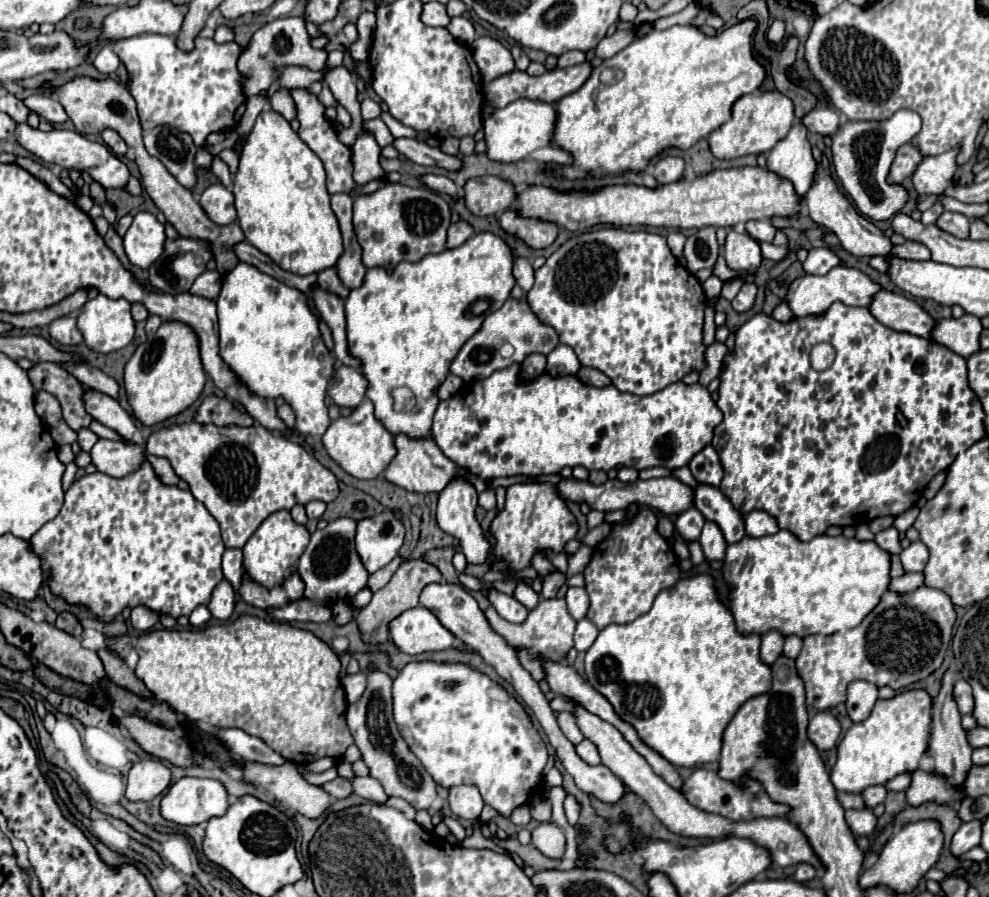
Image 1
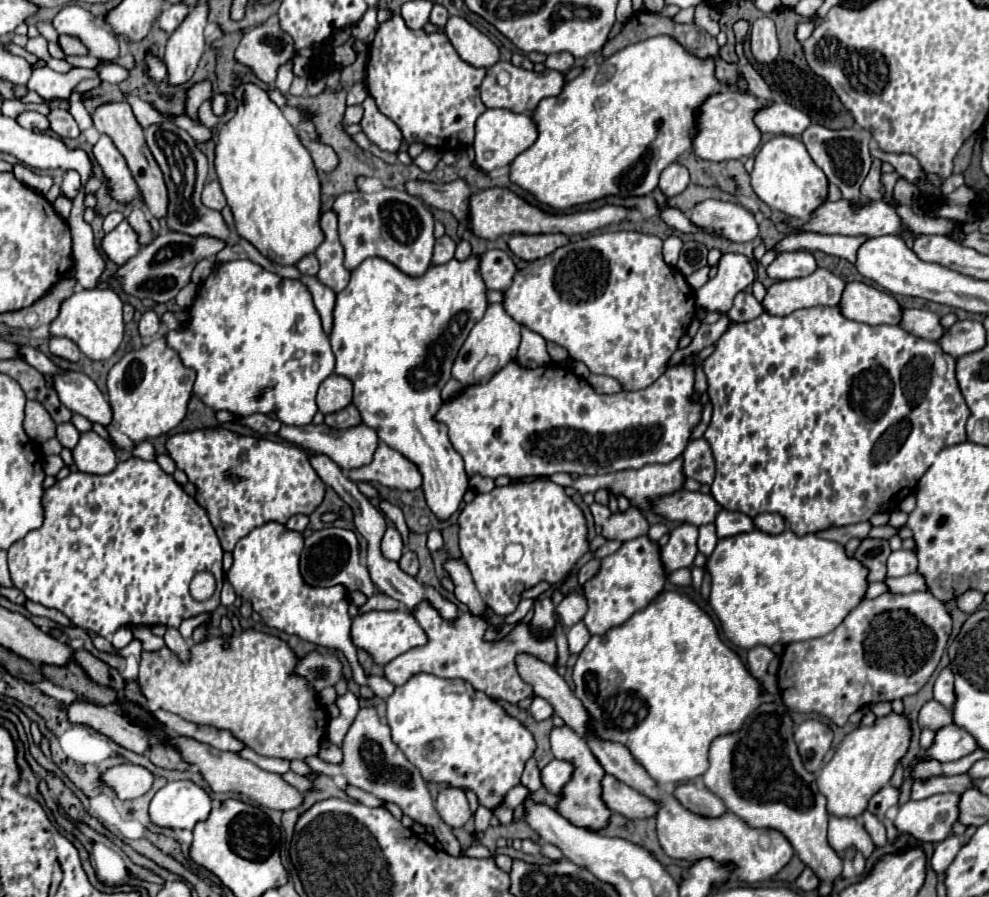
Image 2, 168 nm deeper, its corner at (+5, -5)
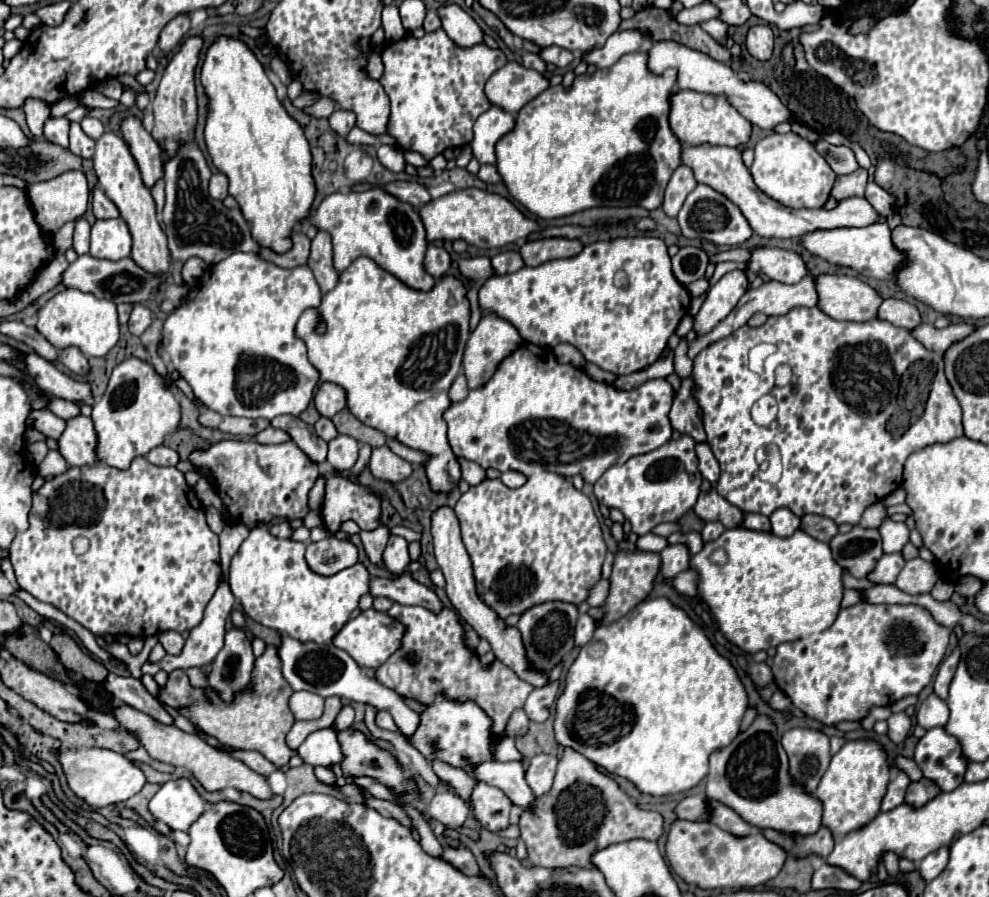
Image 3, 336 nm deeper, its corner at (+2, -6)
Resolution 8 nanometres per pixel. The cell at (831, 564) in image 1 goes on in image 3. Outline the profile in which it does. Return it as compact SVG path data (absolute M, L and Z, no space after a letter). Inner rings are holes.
M743 526L731 528L717 540L705 542L703 550L691 556L689 564L699 578L697 594L707 602L719 630L747 654L823 632L841 610L843 570L833 560L829 546L803 530L779 538L773 532L757 532ZM717 548L727 552L725 564L711 562L711 554Z

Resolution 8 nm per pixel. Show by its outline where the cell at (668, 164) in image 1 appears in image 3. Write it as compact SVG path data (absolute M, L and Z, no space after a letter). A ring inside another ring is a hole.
M681 164L681 166L673 172L673 176L671 176L671 180L669 180L669 186L667 186L667 190L665 190L665 200L663 200L663 206L661 206L663 212L665 212L667 216L675 218L677 212L681 210L687 194L693 192L695 186L697 186L697 180L695 180L695 176L693 176L693 170Z

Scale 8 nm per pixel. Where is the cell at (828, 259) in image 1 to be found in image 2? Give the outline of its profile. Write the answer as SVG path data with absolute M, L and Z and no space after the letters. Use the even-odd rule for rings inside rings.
M792 251L792 253L780 253L768 267L768 275L772 279L780 281L780 279L808 277L816 269L818 269L818 265L810 251Z

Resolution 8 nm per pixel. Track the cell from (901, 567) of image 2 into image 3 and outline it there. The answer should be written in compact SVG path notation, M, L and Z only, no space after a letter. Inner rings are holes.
M883 554L877 560L877 566L867 574L869 582L875 584L891 584L897 580L897 574L901 572L905 560L901 554Z

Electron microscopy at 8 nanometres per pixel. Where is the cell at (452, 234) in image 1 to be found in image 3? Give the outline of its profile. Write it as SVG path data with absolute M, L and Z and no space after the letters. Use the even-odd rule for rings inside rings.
M429 244L429 246L427 246L427 252L425 252L423 266L425 266L425 270L427 270L433 278L441 278L441 276L449 270L451 258L449 258L449 254L447 254L443 248L437 248L437 246Z

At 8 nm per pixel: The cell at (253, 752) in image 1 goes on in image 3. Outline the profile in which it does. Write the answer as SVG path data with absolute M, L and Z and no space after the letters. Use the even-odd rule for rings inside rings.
M113 672L107 674L105 682L101 682L101 686L111 692L111 696L115 698L115 702L121 704L129 704L149 716L153 716L155 720L163 722L163 724L173 724L173 718L165 712L165 708L159 704L157 698L153 698L145 686L141 684L141 680L135 680L133 676L117 676Z

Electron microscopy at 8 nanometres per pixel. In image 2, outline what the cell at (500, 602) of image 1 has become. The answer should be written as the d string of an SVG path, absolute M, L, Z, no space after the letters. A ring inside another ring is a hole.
M534 481L534 483L520 483L520 485L508 485L508 487L496 487L490 493L476 493L474 501L468 503L458 517L460 523L460 551L464 555L464 561L474 577L476 589L480 591L484 603L500 617L512 615L518 607L520 593L532 585L544 579L550 579L550 583L562 581L574 563L588 551L588 529L586 519L580 511L580 507L566 495L564 487L550 483L550 481ZM508 543L520 543L524 545L524 557L516 565L506 565L502 559L504 547Z

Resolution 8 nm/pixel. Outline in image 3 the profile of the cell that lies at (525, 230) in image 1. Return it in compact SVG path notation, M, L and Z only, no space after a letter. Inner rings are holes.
M545 238L527 242L521 246L521 256L527 266L539 266L553 258L571 258L583 250L581 240L567 240L567 238Z

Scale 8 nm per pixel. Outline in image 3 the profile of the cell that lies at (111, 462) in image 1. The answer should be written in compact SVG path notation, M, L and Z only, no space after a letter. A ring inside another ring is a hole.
M79 414L77 418L65 420L65 430L61 438L57 440L59 454L65 458L69 466L87 466L95 464L95 446L97 446L97 434L93 430L91 418Z

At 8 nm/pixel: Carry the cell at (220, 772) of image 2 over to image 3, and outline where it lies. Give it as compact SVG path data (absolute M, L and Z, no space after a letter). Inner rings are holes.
M117 706L117 708L113 708L111 714L119 722L119 726L125 726L125 730L129 730L129 734L133 734L139 740L139 744L149 752L151 758L189 770L203 784L205 790L213 792L213 790L223 790L223 788L231 786L231 788L249 792L255 798L269 798L271 796L271 790L269 790L269 786L267 786L267 782L265 782L265 778L261 774L253 772L243 762L231 758L227 752L221 752L221 750L209 746L197 734L183 732L177 726L161 724L155 718L149 718L149 714L133 710L131 706Z

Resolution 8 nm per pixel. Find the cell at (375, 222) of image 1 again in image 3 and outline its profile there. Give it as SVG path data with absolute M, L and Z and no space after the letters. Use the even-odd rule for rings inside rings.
M381 188L349 194L333 192L317 206L315 214L307 216L307 222L317 230L331 234L333 266L337 272L343 272L359 256L367 256L413 290L427 292L433 288L435 278L429 276L423 268L427 240L419 214L411 204L399 202Z

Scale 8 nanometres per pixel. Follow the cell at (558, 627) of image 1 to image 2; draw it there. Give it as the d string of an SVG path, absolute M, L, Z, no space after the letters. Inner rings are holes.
M422 603L416 607L414 617L418 619L422 629L426 631L428 643L424 647L410 649L408 653L396 657L394 661L390 661L386 665L386 669L384 669L386 679L392 681L394 685L406 683L416 673L434 673L434 675L446 677L446 679L458 679L460 677L464 681L470 681L474 689L484 691L492 699L500 697L500 699L510 701L510 703L518 703L518 701L530 697L534 693L534 689L530 689L530 685L526 685L522 681L522 677L518 677L516 657L520 653L530 653L538 659L552 659L554 665L558 659L556 639L546 637L546 641L538 641L538 637L534 637L534 633L530 633L530 623L520 621L502 639L486 641L484 633L488 629L488 621L480 615L462 613L454 623L450 623L450 621L444 621L436 613L436 609L432 609L428 603Z

